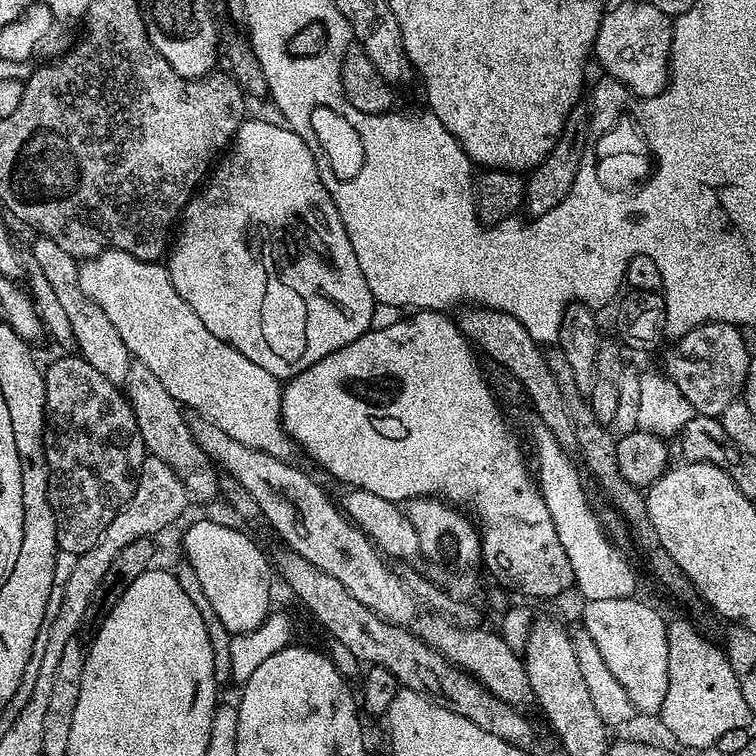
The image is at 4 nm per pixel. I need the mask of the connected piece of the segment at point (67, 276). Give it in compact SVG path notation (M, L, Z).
M37 235L35 239L32 244L32 260L46 274L59 304L63 305L63 310L67 313L68 321L73 326L75 351L86 362L90 362L90 366L94 366L94 370L98 370L102 378L110 378L110 382L117 386L124 385L134 362L132 355L128 352L126 342L122 342L122 334L114 330L114 322L110 322L110 318L106 318L106 314L102 314L99 306L82 290L80 264L70 254L66 254L66 250L58 246L58 242L42 235Z

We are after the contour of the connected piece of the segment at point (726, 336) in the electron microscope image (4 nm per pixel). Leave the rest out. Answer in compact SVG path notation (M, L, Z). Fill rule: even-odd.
M705 322L673 344L664 356L662 372L672 381L672 387L686 394L693 413L719 418L730 402L741 399L750 357L737 325Z

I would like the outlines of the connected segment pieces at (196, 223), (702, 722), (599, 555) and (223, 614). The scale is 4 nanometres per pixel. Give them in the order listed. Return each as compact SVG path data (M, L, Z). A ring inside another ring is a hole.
M244 119L230 141L226 155L215 165L206 183L184 207L178 221L180 237L177 240L175 237L166 256L166 267L174 282L174 290L178 290L186 306L190 306L190 310L194 310L198 318L202 318L202 326L206 326L210 334L234 346L234 350L246 354L250 362L262 366L262 370L274 374L281 382L287 382L293 376L302 374L302 370L314 366L314 362L326 358L326 354L334 354L334 350L354 342L363 332L369 331L377 305L375 298L370 294L370 286L366 286L366 278L362 278L362 266L358 266L358 258L354 258L354 246L350 246L346 226L326 190L320 173L314 162L314 154L310 154L310 146L306 146L306 142L302 142L302 138L298 138L298 134L291 128L280 122L271 124L268 120Z
M686 620L668 624L668 685L666 702L662 702L658 720L682 747L709 749L722 734L748 728L754 720L750 706L746 706L746 698L742 698L738 678L725 649L711 644Z
M537 423L535 427L532 436L536 439L536 472L540 493L546 502L546 510L550 510L550 518L554 518L558 542L562 542L566 558L570 558L570 566L576 579L575 591L580 591L585 601L629 599L635 593L632 591L636 588L636 572L632 569L631 562L612 545L615 543L610 539L598 512L596 516L595 510L588 505L588 496L584 493L583 482L580 481L581 469L577 461L568 457L571 456L569 449L562 447L558 438L554 438L554 434L550 434L544 424Z
M200 520L184 532L184 556L188 559L185 560L187 567L192 568L198 576L203 593L229 633L250 633L270 614L268 606L272 596L272 580L274 581L272 566L269 557L267 560L261 548L248 535L220 522Z

